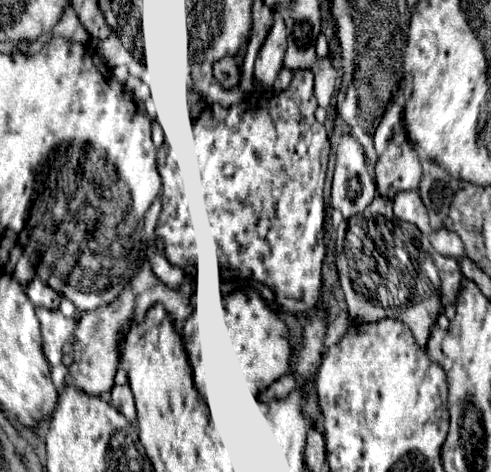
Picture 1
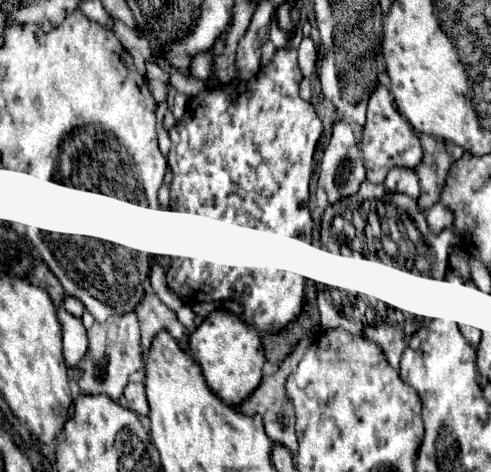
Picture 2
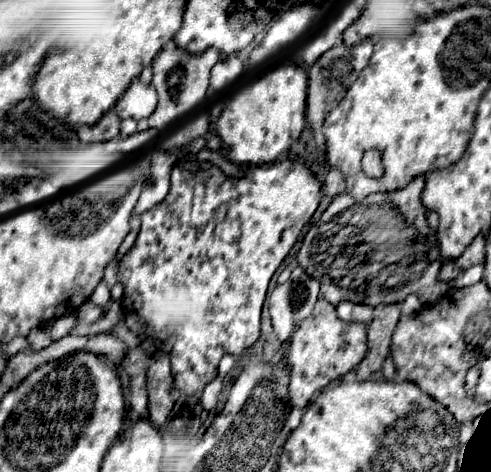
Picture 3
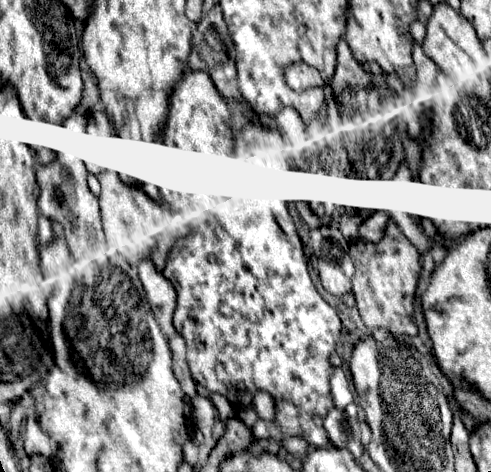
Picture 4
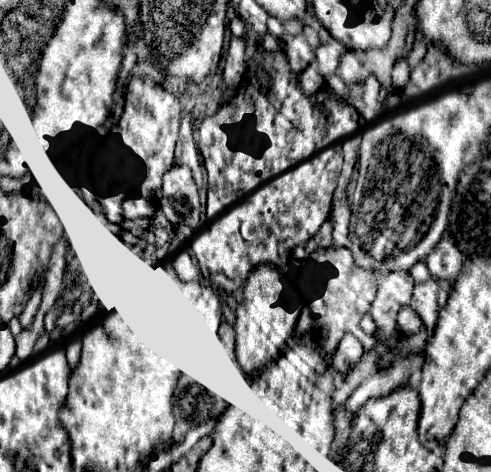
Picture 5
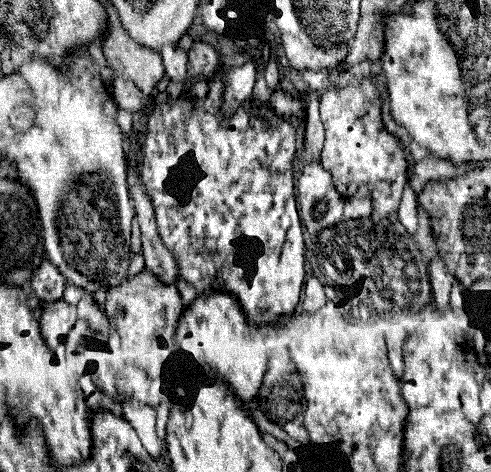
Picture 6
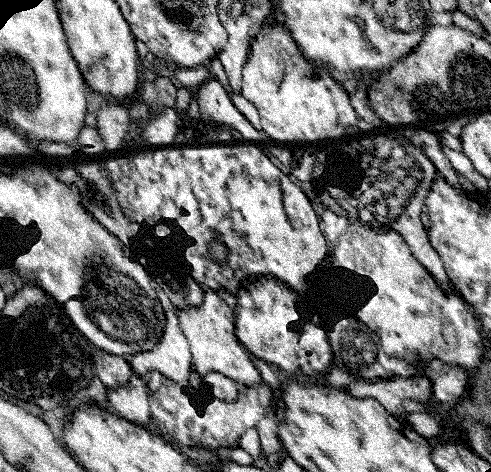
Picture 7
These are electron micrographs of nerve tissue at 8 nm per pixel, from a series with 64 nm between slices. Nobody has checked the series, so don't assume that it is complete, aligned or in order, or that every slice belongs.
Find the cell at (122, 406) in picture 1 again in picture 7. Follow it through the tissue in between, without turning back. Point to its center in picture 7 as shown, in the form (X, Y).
(219, 385)

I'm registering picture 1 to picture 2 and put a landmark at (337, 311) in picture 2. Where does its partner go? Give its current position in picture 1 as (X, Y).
(362, 297)

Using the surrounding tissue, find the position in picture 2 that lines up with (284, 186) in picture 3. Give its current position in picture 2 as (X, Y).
(270, 306)

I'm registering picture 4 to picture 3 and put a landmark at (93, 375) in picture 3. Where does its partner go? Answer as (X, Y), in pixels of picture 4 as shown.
(253, 464)

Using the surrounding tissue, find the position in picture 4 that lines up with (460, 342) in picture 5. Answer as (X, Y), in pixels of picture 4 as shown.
(8, 210)

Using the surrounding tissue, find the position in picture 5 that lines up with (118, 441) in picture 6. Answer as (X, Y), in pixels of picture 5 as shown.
(385, 424)

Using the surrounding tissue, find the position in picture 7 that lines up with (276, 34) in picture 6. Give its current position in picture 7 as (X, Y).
(171, 58)

